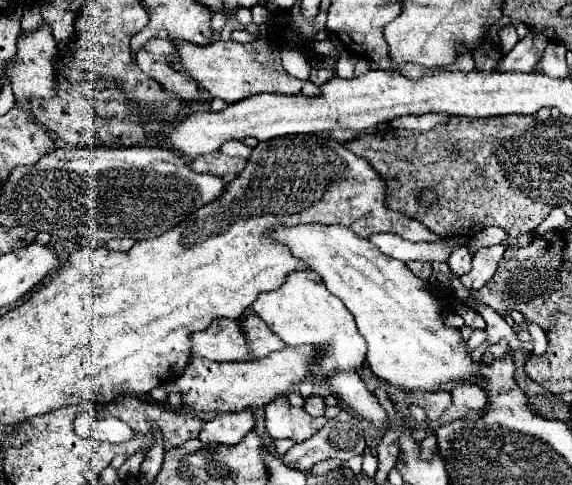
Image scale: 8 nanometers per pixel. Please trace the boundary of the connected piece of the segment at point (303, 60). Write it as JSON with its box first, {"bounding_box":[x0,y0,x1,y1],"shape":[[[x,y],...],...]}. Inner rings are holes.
{"bounding_box":[280,48,311,79],"shape":[[[280,48],[281,62],[283,68],[299,79],[309,79],[309,71],[311,71],[311,59],[309,55],[295,48]]]}

